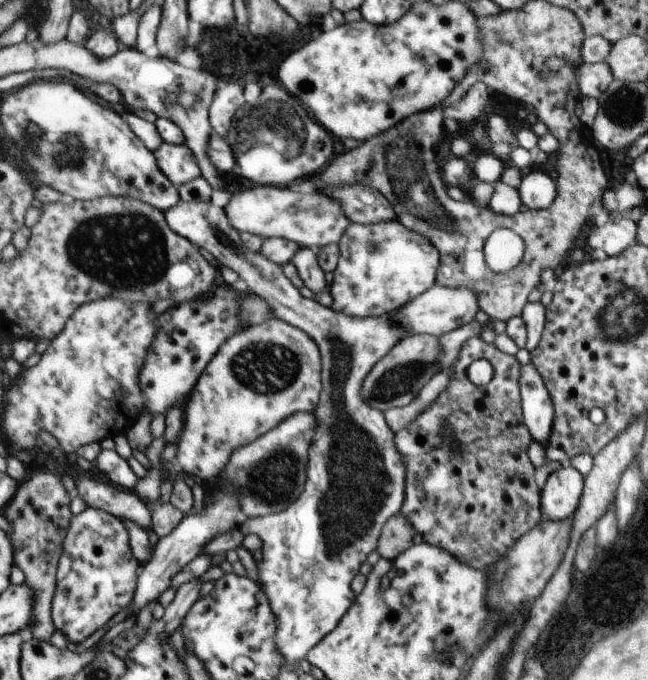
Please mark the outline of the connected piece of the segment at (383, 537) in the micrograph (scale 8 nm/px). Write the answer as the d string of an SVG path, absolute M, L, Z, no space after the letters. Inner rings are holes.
M402 513L391 516L381 530L376 550L381 557L393 561L401 552L413 545L416 530Z

